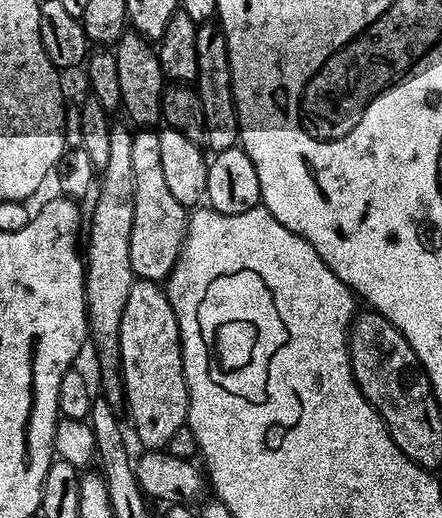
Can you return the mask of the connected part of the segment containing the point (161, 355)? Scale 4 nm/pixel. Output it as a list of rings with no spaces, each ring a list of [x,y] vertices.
[[[133,280],[130,295],[126,295],[126,311],[122,311],[120,328],[120,376],[124,379],[126,410],[132,416],[136,437],[145,450],[163,450],[174,431],[188,419],[188,388],[184,378],[184,360],[180,350],[180,328],[167,292],[157,282]]]

